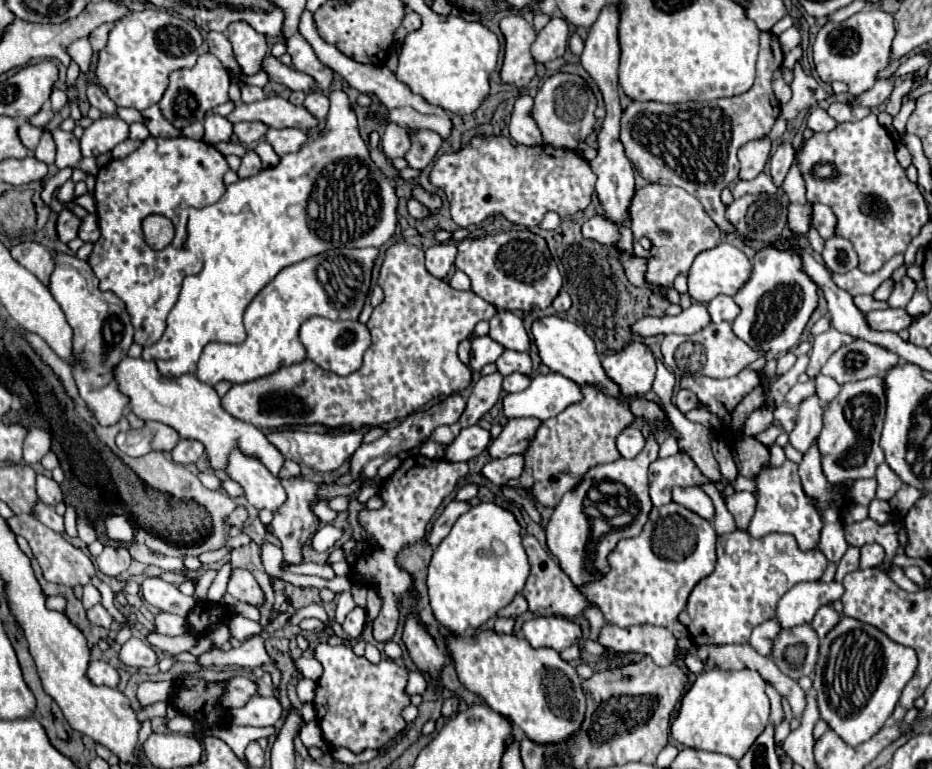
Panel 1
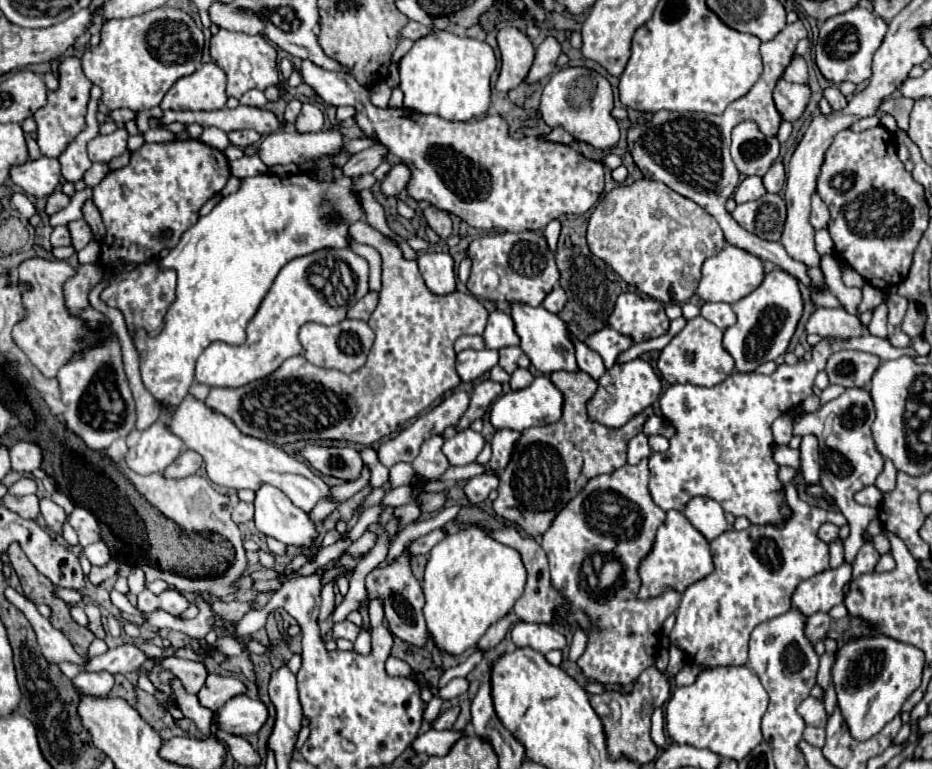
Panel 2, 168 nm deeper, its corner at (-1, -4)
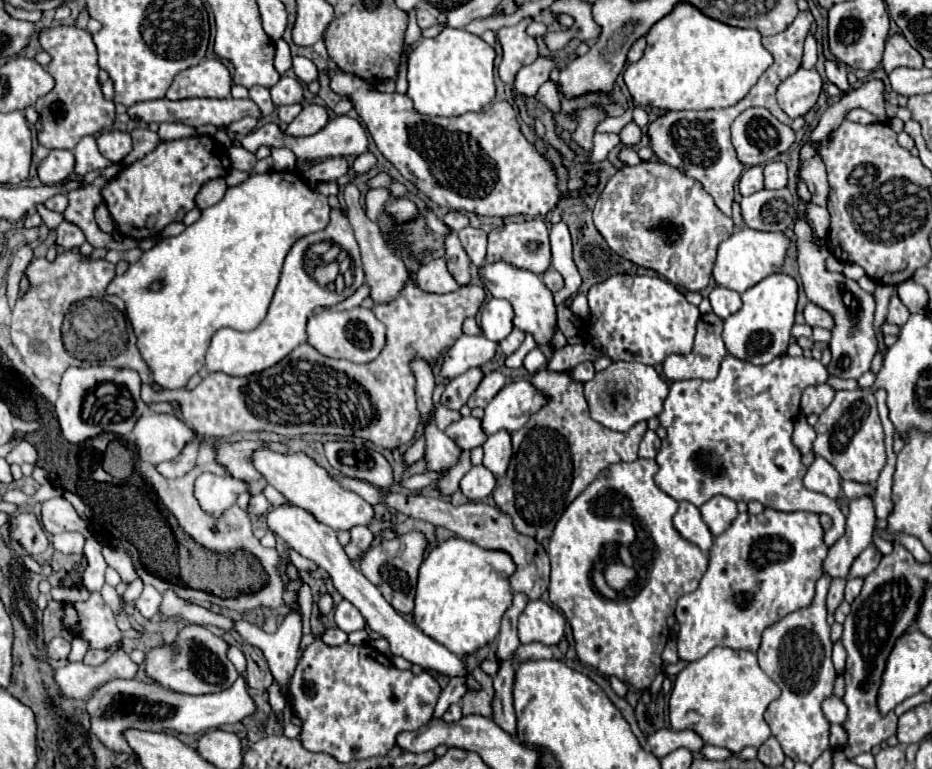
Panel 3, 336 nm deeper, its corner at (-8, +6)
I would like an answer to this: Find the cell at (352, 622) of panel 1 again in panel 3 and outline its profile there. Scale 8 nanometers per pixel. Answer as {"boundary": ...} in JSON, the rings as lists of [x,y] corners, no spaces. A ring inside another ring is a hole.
{"boundary":[[[342,600],[334,608],[334,618],[336,618],[336,626],[340,630],[344,630],[346,634],[350,634],[354,630],[364,630],[364,626],[366,626],[364,616],[348,600]]]}

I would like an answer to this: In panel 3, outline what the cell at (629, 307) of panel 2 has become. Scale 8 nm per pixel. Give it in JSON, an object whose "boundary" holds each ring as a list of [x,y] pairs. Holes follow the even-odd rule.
{"boundary":[[[630,274],[610,276],[608,282],[604,280],[600,284],[594,284],[588,290],[588,306],[590,316],[586,320],[586,340],[594,348],[598,348],[604,356],[608,356],[612,362],[626,360],[626,362],[642,362],[648,366],[660,366],[672,354],[686,356],[692,350],[696,324],[702,316],[698,312],[698,306],[690,304],[674,284],[662,280],[660,276],[630,276]]]}

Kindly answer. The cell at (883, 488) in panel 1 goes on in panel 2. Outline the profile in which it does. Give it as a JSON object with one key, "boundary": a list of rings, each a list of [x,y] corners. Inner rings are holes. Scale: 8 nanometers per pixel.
{"boundary":[[[885,460],[885,468],[883,468],[883,472],[877,476],[875,486],[881,490],[881,494],[887,494],[887,492],[895,490],[895,484],[897,484],[897,468],[893,466],[891,460]]]}

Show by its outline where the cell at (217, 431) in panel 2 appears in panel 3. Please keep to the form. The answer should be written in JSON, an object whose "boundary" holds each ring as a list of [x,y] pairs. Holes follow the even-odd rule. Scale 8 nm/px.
{"boundary":[[[268,448],[254,452],[254,466],[264,474],[268,484],[272,484],[278,492],[282,492],[292,504],[308,510],[318,522],[330,526],[332,530],[352,530],[362,524],[368,526],[374,520],[374,508],[358,494],[344,490],[324,468],[320,468],[314,460],[310,460],[304,452],[278,454]]]}

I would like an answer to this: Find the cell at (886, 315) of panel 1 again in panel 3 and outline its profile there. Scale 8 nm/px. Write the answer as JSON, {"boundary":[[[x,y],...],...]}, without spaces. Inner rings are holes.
{"boundary":[[[808,302],[804,308],[804,320],[808,326],[820,326],[820,328],[828,328],[828,330],[834,326],[834,318],[812,302]]]}

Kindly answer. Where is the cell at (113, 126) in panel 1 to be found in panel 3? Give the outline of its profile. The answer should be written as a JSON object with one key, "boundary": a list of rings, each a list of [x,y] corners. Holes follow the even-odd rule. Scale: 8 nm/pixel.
{"boundary":[[[108,130],[98,136],[98,150],[110,162],[122,162],[124,156],[132,150],[132,138],[126,132]]]}

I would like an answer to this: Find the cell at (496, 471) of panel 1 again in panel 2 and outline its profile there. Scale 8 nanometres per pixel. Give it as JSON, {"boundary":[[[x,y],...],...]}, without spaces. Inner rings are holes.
{"boundary":[[[479,474],[475,478],[467,480],[465,486],[465,494],[471,500],[471,504],[479,504],[481,500],[485,500],[489,496],[491,490],[495,490],[499,486],[499,476],[497,474]]]}

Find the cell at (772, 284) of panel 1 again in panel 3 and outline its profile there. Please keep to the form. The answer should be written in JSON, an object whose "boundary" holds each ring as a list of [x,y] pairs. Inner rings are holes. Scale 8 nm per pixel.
{"boundary":[[[776,272],[760,280],[742,294],[742,308],[724,320],[724,344],[728,354],[750,364],[768,364],[782,356],[790,344],[790,328],[794,324],[794,310],[798,300],[798,284],[792,276]]]}

